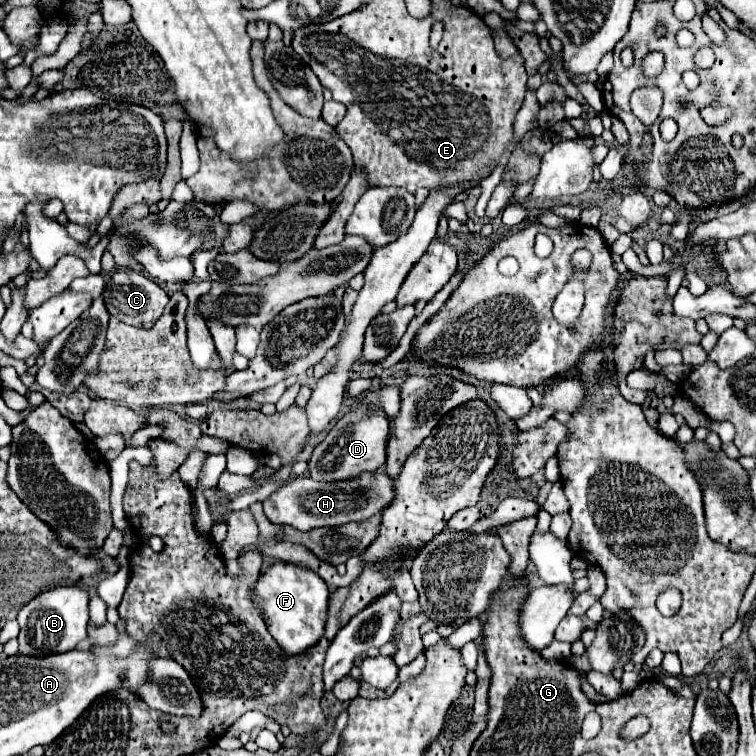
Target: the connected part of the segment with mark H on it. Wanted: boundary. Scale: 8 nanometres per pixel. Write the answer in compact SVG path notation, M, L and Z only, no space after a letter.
M383 469L337 483L319 483L309 477L297 477L285 483L283 489L275 489L263 501L263 511L275 525L291 525L299 531L311 531L315 527L335 527L349 521L363 521L375 513L381 513L393 501L393 495L393 479L389 479Z

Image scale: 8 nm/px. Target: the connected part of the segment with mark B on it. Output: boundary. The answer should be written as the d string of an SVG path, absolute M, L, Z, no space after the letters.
M55 587L51 591L39 593L33 601L29 601L17 615L21 625L19 633L19 653L45 657L55 653L65 653L77 649L79 643L87 641L87 621L89 621L89 593L79 587Z

